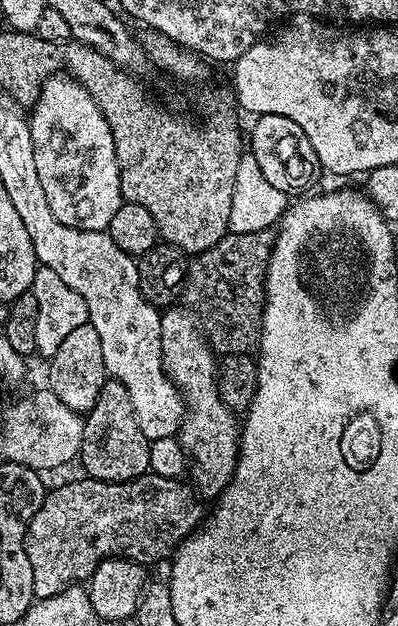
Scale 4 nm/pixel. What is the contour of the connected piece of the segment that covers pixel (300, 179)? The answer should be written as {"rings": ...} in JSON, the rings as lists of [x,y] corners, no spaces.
{"rings":[[[264,114],[263,116],[257,117],[253,121],[255,124],[251,126],[250,132],[248,128],[248,152],[254,155],[254,164],[256,167],[257,175],[264,177],[267,182],[269,182],[272,186],[276,186],[276,190],[280,190],[281,192],[287,194],[293,194],[293,192],[301,193],[303,190],[301,188],[306,188],[309,186],[310,183],[314,180],[314,172],[317,173],[319,171],[319,166],[317,160],[314,159],[314,151],[312,150],[312,146],[308,142],[308,138],[304,134],[304,130],[300,130],[300,126],[296,126],[296,122],[292,122],[292,118],[288,118],[287,116],[281,116],[280,114]]]}

